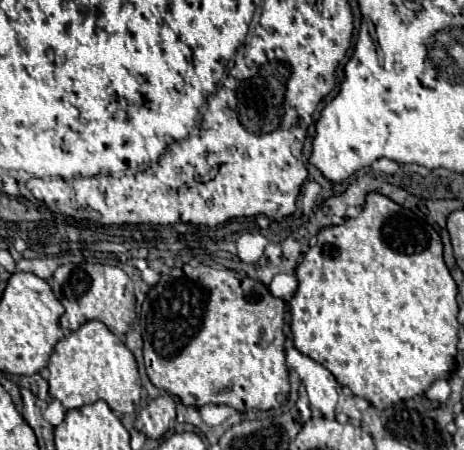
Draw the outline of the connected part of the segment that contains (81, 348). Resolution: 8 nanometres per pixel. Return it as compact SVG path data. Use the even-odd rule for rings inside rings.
M88 321L78 331L60 339L48 363L50 395L66 409L106 401L118 415L134 413L140 407L140 375L132 351L102 321Z

